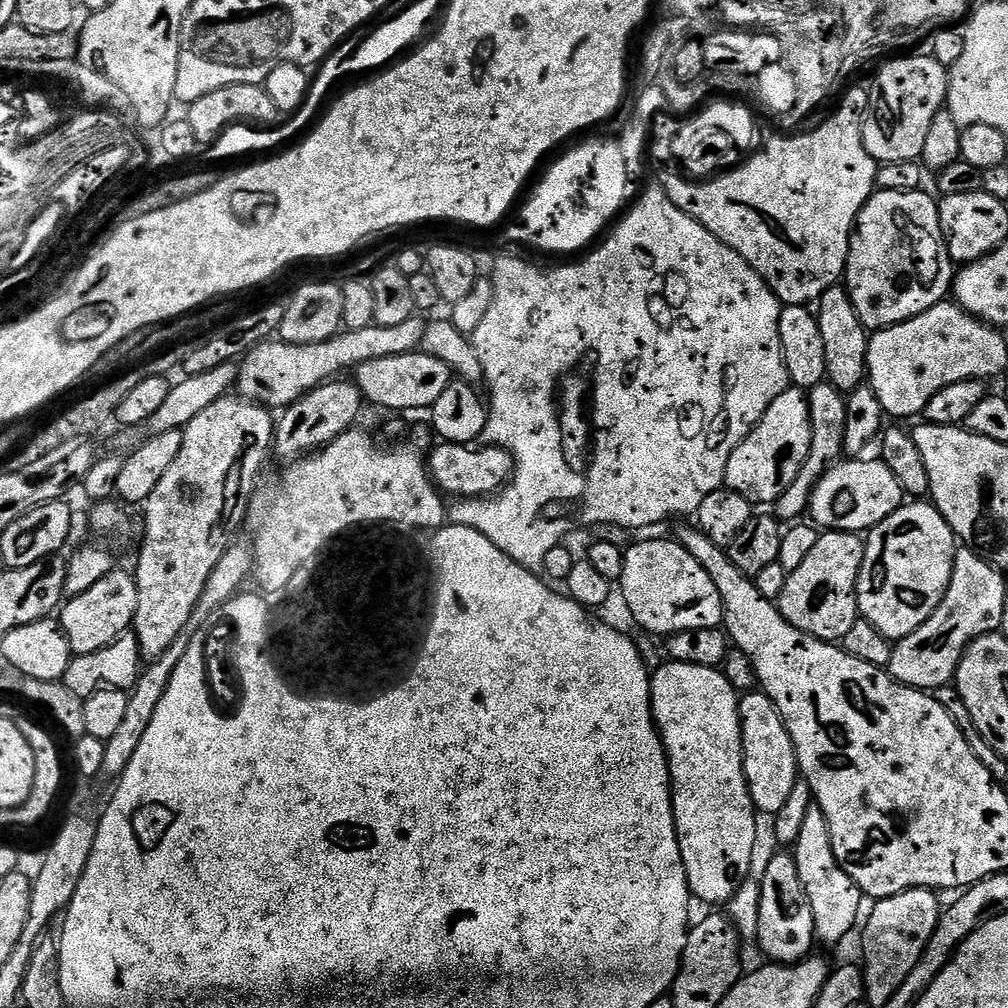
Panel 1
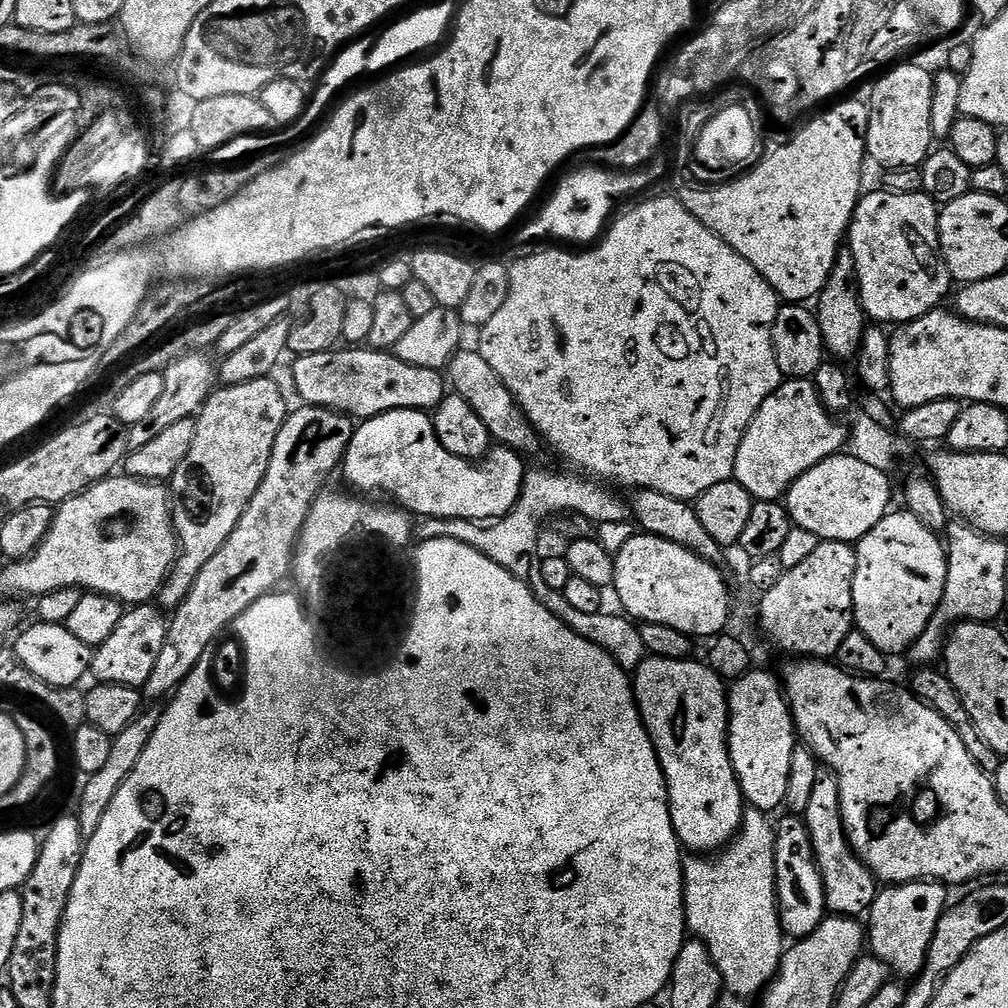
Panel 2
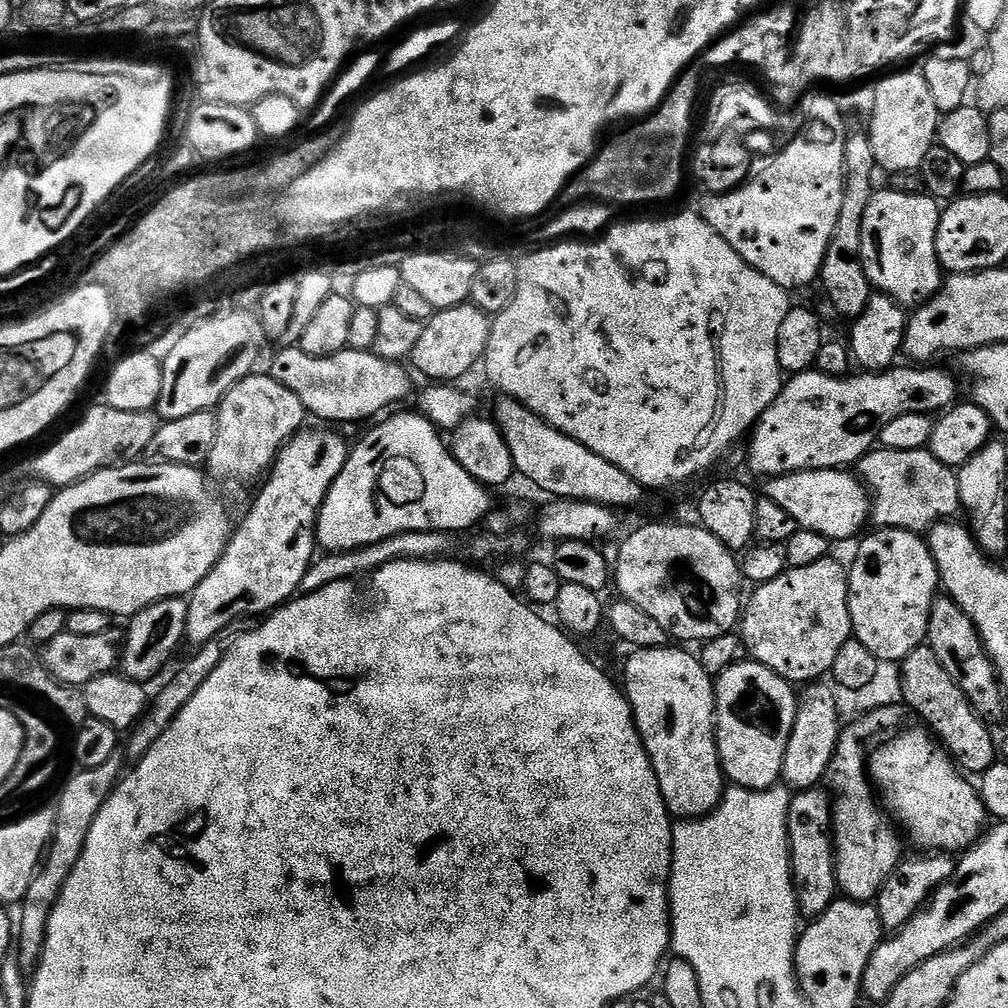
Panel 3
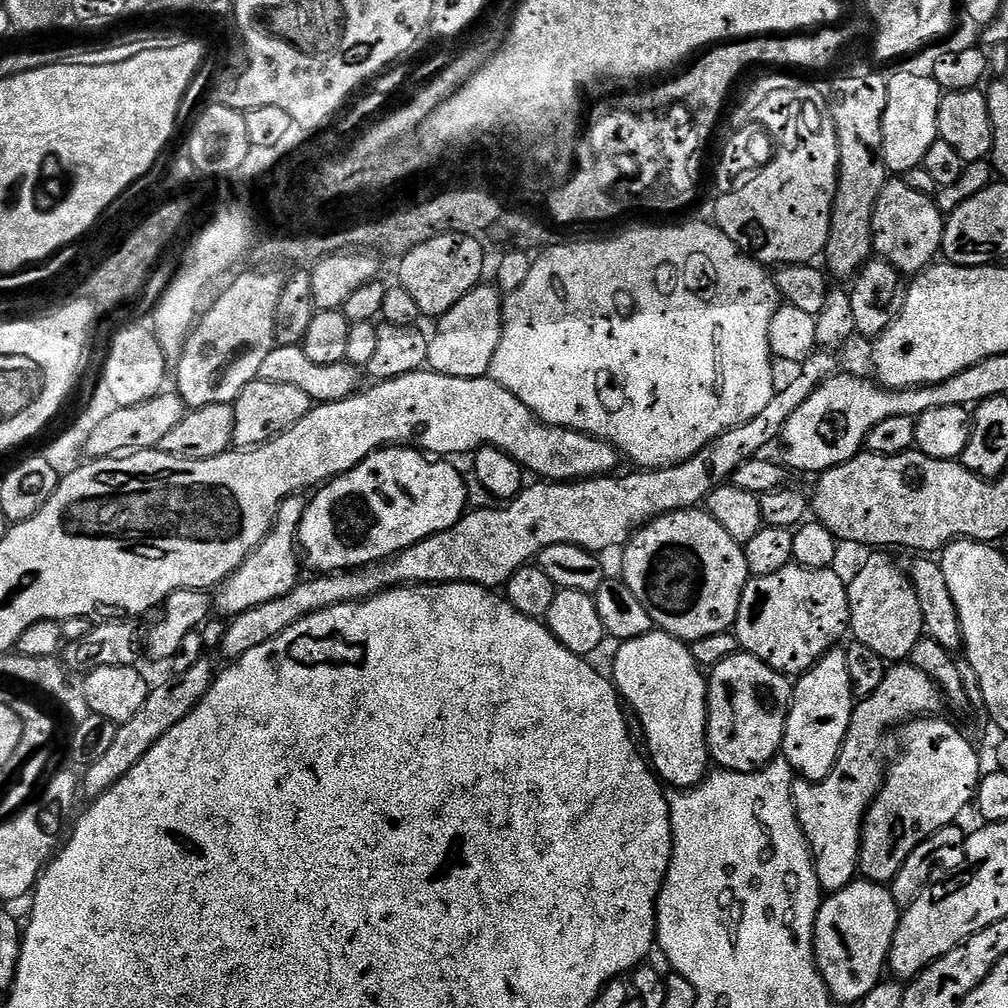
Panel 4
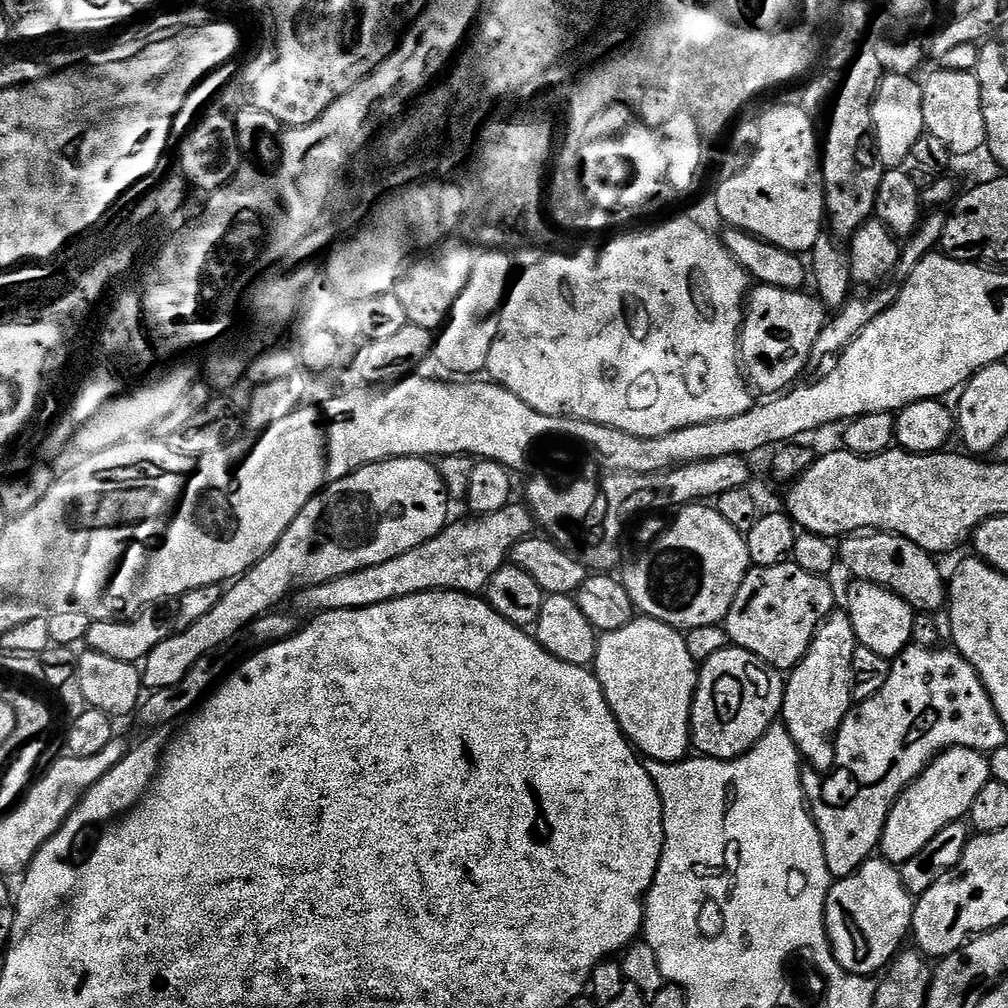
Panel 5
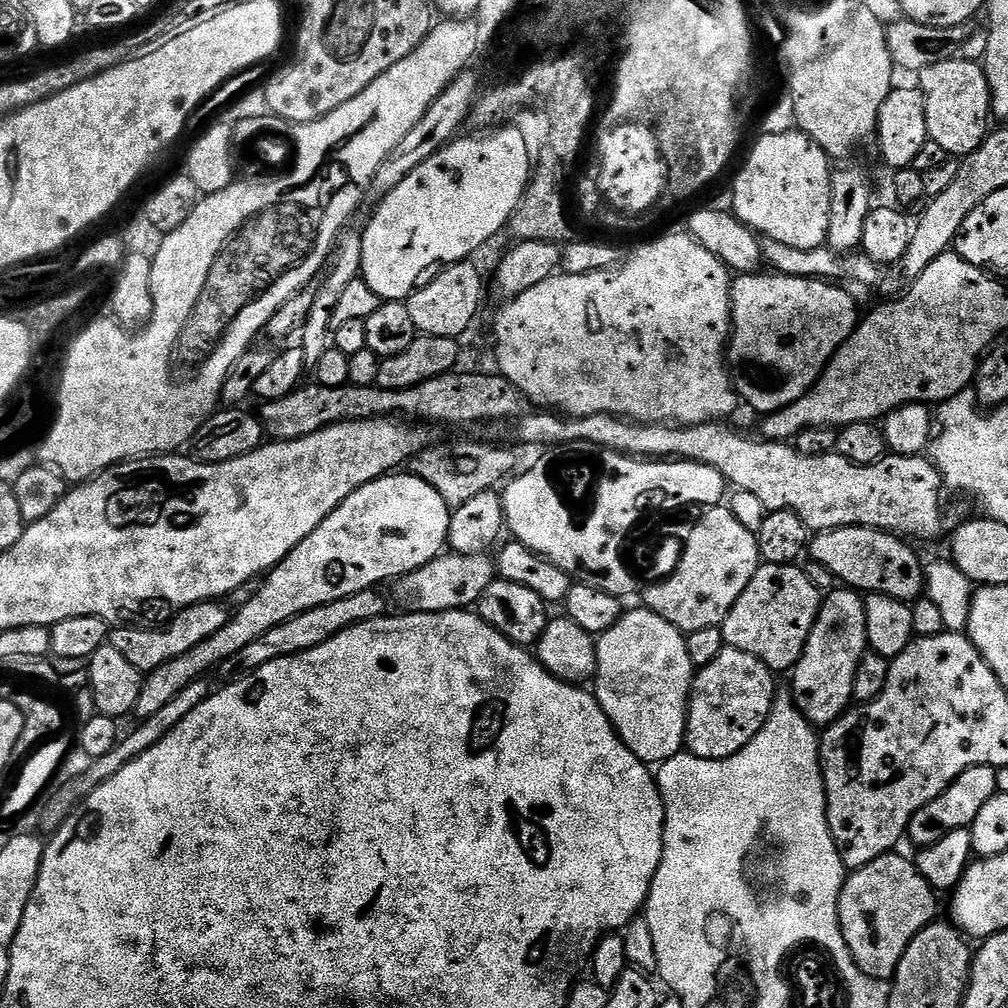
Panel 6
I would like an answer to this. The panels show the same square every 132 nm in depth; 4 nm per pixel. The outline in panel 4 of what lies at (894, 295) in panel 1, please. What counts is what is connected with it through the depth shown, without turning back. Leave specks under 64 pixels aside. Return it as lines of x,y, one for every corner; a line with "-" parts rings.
889,179
878,198
872,219
872,246
879,259
895,266
901,274
919,274
941,251
946,216
938,210
931,195
927,196
900,180
903,179

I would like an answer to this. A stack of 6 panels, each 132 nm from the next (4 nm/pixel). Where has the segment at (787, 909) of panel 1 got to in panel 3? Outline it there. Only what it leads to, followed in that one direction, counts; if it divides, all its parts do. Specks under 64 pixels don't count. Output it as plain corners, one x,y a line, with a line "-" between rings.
819,787
797,791
790,802
786,818
788,849
792,855
792,881
800,915
818,918
837,899
836,845
832,843
832,797

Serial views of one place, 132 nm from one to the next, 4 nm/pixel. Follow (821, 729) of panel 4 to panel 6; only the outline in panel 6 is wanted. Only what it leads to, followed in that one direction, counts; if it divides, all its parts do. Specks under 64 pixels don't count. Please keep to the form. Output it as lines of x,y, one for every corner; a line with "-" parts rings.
837,586
823,597
820,613
796,667
791,669
790,695
796,709
813,726
827,726
844,715
853,703
854,666
868,648
865,597
847,586

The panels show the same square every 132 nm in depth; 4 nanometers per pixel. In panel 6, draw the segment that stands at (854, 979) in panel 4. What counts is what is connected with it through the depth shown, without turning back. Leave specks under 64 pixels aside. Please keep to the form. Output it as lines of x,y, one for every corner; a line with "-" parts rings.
896,855
880,856
864,868
855,869
845,879
844,888
840,891
840,933
844,936
846,946
861,972
874,980
885,982
891,981
896,973
906,946
910,946
912,939
937,919
937,893
918,874
915,863
909,857
907,860
904,856

